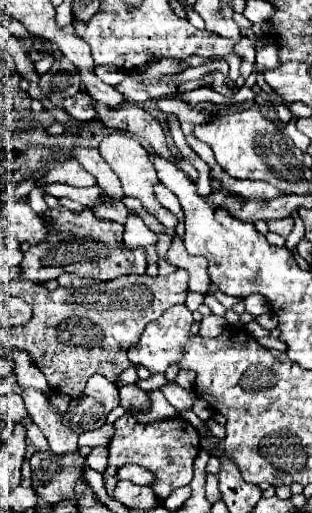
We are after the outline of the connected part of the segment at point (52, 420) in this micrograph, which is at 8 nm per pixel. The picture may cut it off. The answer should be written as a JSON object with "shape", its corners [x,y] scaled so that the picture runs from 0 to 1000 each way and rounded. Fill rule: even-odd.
{"shape":[[[67,754],[67,774],[80,782],[87,805],[112,828],[138,840],[170,883],[221,883],[247,875],[247,848],[202,828],[196,805],[157,786],[157,774],[106,754]]]}

